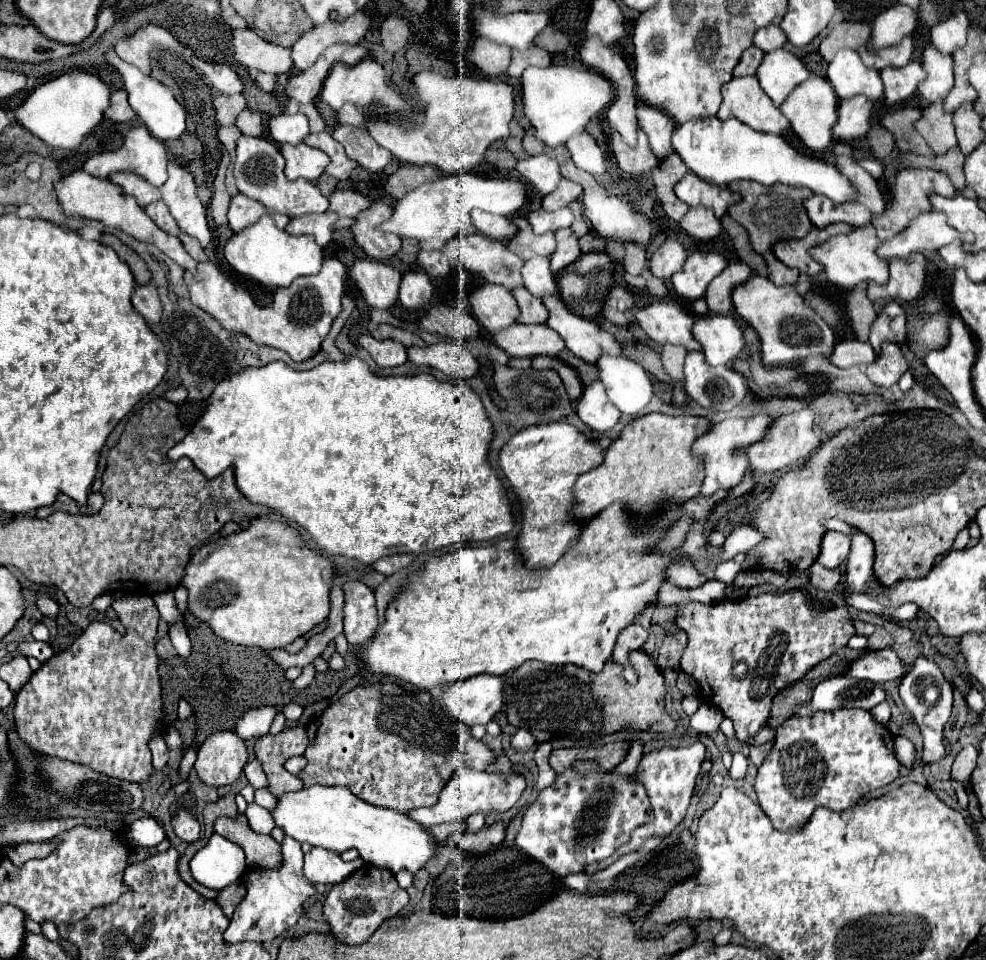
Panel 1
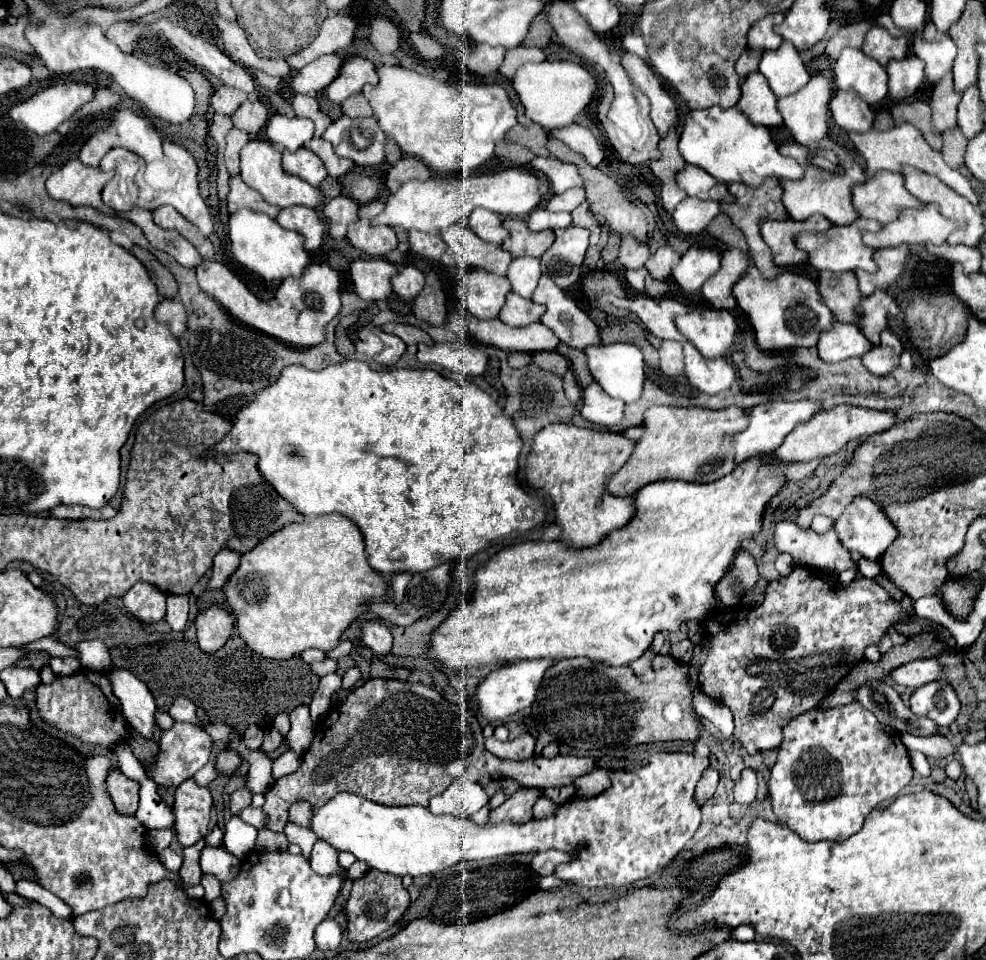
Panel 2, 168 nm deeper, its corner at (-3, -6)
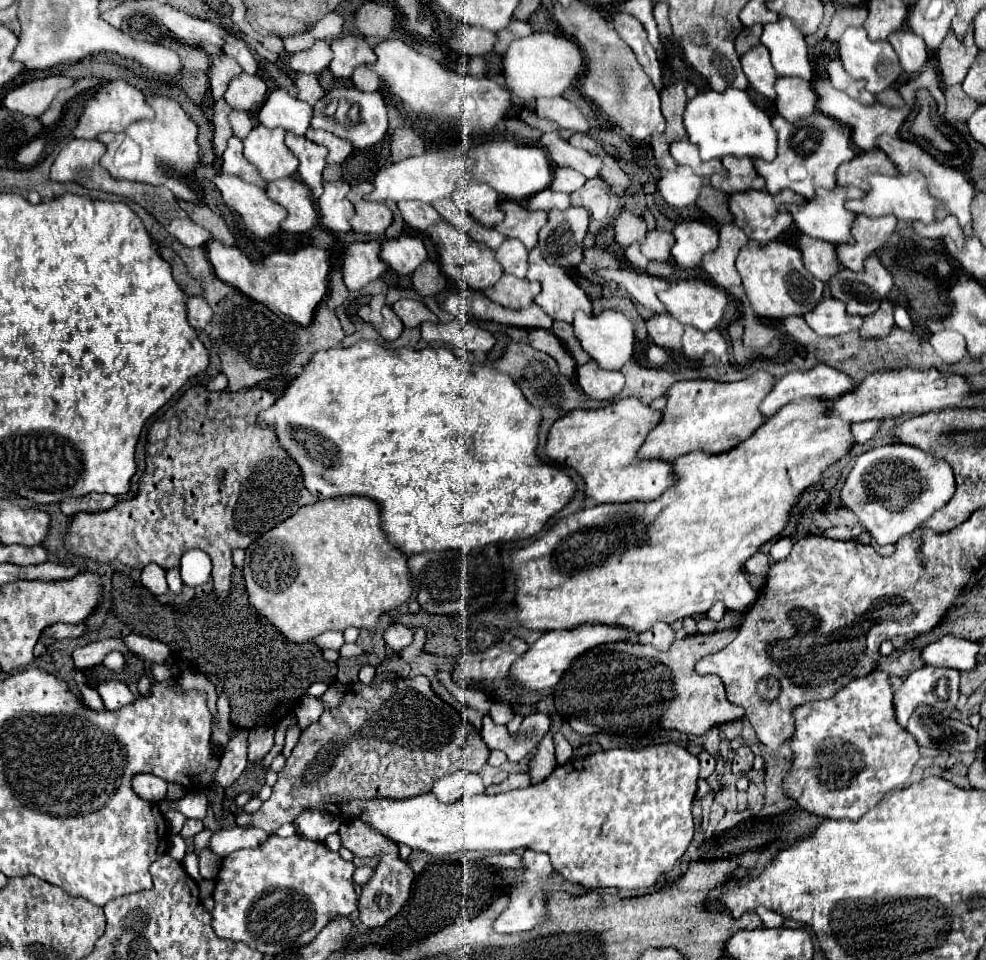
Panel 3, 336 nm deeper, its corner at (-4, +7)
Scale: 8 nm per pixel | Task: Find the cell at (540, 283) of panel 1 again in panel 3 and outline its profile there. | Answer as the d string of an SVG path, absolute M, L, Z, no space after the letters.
M507 238L499 248L497 248L497 262L507 274L513 274L517 278L525 278L527 274L527 248L513 238Z

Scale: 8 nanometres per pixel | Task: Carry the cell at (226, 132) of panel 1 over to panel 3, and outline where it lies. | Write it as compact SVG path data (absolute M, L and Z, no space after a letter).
M233 110L233 112L229 114L229 120L231 120L231 126L233 126L233 134L237 134L237 138L241 138L241 140L243 140L243 138L251 132L251 128L253 128L253 122L251 122L249 114L243 112L243 110Z

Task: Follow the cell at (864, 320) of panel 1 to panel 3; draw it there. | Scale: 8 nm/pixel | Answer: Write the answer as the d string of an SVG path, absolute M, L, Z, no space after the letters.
M801 234L799 250L801 250L805 268L811 274L815 274L821 282L829 282L829 278L841 268L841 262L837 262L837 256L835 256L835 246L829 242Z

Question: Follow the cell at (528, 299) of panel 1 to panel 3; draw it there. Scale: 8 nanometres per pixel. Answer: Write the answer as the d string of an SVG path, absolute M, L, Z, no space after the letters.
M503 274L501 280L483 290L483 294L501 304L501 306L509 306L509 308L525 308L529 304L533 304L533 298L541 292L539 282L531 282L527 278L515 278L509 274Z

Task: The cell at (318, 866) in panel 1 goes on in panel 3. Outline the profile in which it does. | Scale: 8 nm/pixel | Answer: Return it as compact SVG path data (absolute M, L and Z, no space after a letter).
M317 810L301 812L293 824L297 828L297 834L315 842L323 842L331 832L337 832L341 826L339 820L331 818L329 814L321 814Z

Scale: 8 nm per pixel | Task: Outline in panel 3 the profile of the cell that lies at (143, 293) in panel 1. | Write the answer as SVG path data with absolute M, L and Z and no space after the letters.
M201 296L187 298L187 320L193 328L205 330L205 326L211 322L211 318L213 318L213 310Z

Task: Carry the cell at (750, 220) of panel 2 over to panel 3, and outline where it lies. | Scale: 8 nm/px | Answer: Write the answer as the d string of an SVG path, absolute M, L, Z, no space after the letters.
M725 156L721 158L725 166L725 174L713 174L709 178L709 184L717 190L723 190L725 194L745 192L745 190L765 190L765 180L755 172L753 160L749 156L735 158Z

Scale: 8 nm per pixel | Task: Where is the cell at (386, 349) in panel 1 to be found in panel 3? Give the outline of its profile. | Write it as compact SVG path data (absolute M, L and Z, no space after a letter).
M369 306L359 308L359 316L373 324L373 328L385 338L385 340L397 340L399 334L403 332L403 322L399 316L393 312L391 306L383 306L381 310L371 310Z

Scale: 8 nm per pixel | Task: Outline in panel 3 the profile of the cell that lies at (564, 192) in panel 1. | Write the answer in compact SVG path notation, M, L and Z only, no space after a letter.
M555 168L555 172L553 172L551 188L557 192L571 194L571 192L579 190L583 184L585 184L585 178L581 174L577 174L577 170L573 170L573 168Z

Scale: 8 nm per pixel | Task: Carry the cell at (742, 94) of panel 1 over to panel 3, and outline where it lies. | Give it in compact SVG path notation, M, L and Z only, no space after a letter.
M757 44L749 52L743 54L741 66L743 66L743 72L745 72L751 88L755 88L759 94L763 94L767 98L775 98L773 84L777 80L777 72L771 64L769 50L763 44Z

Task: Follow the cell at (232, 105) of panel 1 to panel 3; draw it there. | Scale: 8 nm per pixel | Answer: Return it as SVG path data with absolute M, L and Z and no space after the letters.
M221 54L211 56L211 68L209 68L209 90L213 100L219 100L225 92L225 86L229 84L229 78L235 78L241 74L241 66L235 62L235 58Z

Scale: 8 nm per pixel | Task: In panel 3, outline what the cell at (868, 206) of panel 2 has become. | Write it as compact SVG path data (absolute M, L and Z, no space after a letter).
M875 148L857 154L849 162L843 162L835 172L839 186L857 186L863 192L869 190L867 186L869 174L897 174L897 168L889 162L889 158L885 158L883 150Z

